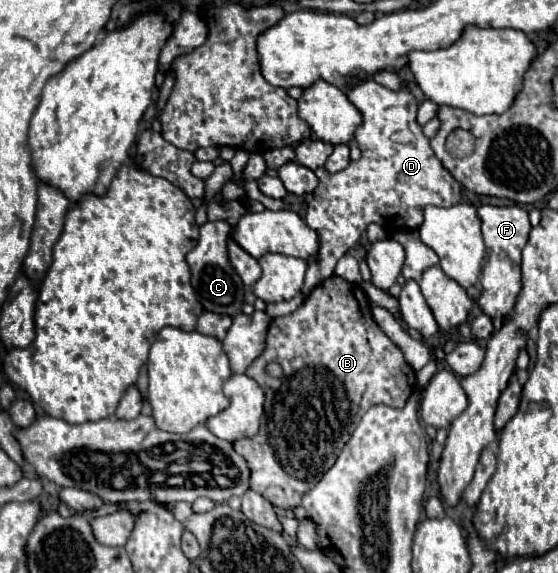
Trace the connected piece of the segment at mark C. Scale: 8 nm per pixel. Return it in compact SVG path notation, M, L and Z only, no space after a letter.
M222 220L206 222L200 228L198 244L186 256L186 260L192 270L192 286L196 290L198 302L204 306L204 310L214 312L214 314L228 314L230 318L234 318L242 310L242 304L244 304L244 294L240 294L240 292L244 292L244 284L228 260L228 250L226 250L228 234L230 234L230 226L226 222L222 222Z

